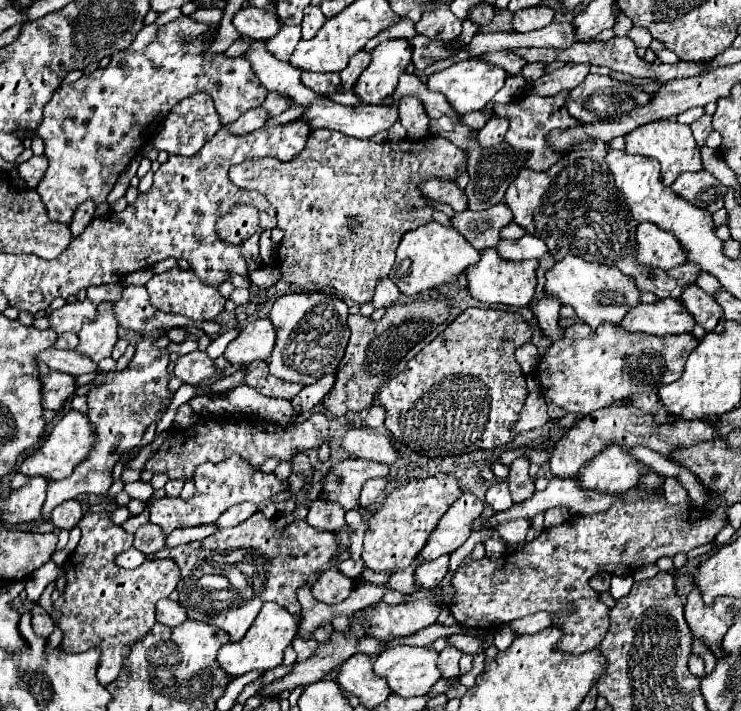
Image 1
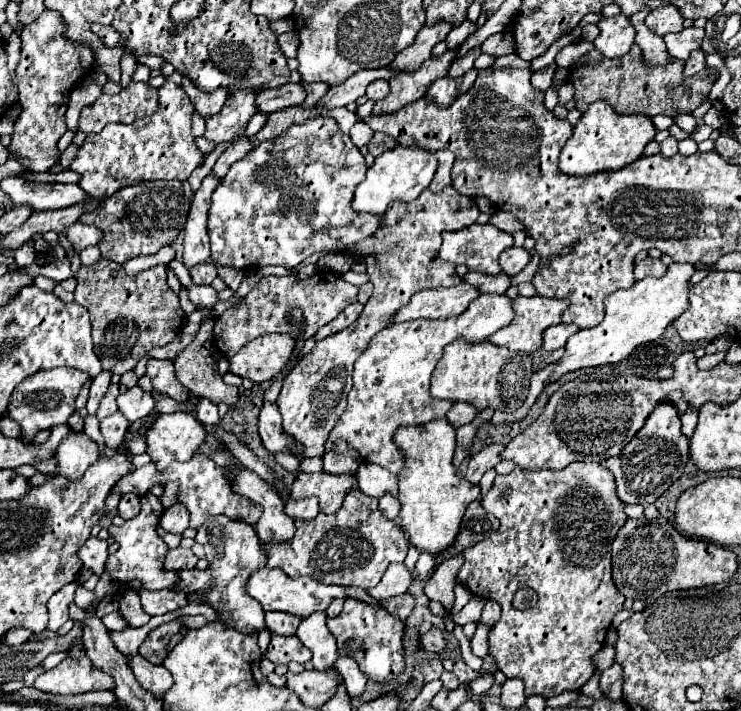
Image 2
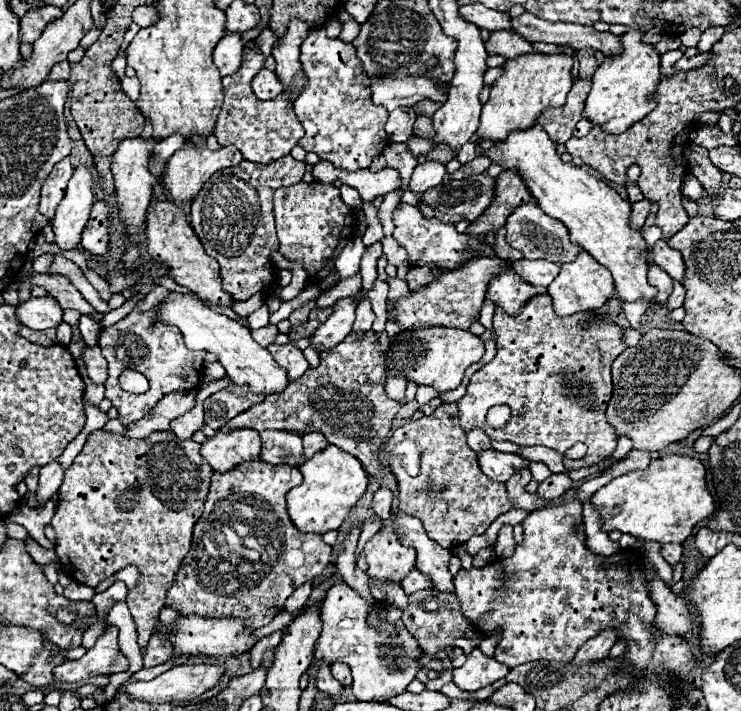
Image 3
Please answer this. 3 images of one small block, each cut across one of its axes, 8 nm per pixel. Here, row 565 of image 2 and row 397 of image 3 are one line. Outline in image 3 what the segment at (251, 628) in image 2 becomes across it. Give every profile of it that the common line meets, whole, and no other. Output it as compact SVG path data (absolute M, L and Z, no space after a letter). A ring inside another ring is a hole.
M230 384L230 386L218 390L216 394L212 394L204 402L206 424L212 426L214 430L218 430L218 428L226 426L234 416L238 416L240 412L246 412L254 404L260 404L262 400L264 400L262 394L254 394L246 386Z

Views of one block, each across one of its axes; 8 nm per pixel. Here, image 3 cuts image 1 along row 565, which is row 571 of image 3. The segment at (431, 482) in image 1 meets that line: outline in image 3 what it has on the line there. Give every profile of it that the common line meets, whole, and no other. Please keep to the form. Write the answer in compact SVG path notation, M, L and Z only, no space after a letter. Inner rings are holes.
M390 526L378 530L378 534L364 546L364 554L368 562L366 574L376 582L400 584L402 576L414 570L416 564L414 548L404 548Z

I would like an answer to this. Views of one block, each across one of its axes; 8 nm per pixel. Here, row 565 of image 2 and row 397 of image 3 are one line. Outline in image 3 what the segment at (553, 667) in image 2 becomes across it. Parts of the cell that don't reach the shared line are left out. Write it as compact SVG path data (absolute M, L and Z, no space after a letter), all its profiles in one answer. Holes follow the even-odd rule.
M548 294L532 296L522 308L520 314L510 316L502 312L502 308L496 308L494 314L494 330L498 334L496 342L496 356L492 362L488 362L482 370L478 370L470 382L468 390L462 400L458 400L460 410L460 424L466 432L474 428L482 428L492 440L500 442L514 442L518 446L546 446L554 448L562 456L566 450L570 450L576 442L586 444L586 454L578 460L564 456L566 470L578 470L578 468L590 468L592 464L600 462L602 458L608 458L614 448L618 434L606 420L606 406L612 396L612 362L628 348L622 342L622 328L614 324L612 320L594 320L588 328L582 328L580 322L596 318L594 312L578 312L578 316L566 316L560 318L552 310L552 300ZM496 404L508 404L512 408L512 418L502 430L494 430L486 424L486 412Z

